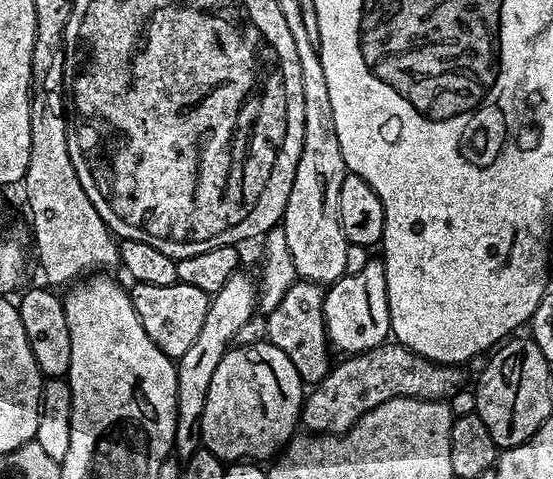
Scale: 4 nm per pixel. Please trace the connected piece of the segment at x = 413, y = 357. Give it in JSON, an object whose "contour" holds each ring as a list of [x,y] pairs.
{"contour":[[[396,341],[380,343],[375,349],[363,351],[359,355],[342,358],[342,363],[330,366],[323,381],[312,384],[301,405],[300,426],[314,435],[344,435],[351,430],[359,419],[371,409],[392,399],[439,399],[448,401],[465,383],[465,375],[460,366],[436,363]]]}

